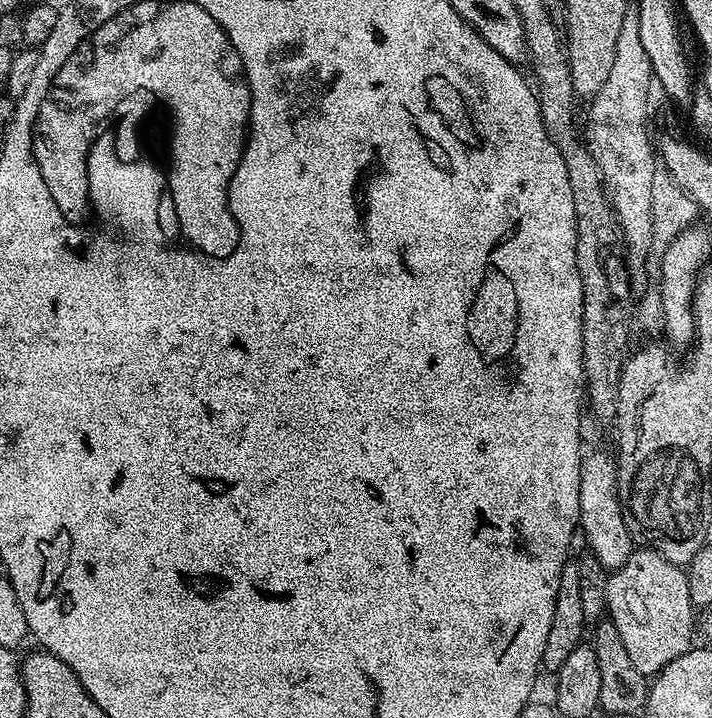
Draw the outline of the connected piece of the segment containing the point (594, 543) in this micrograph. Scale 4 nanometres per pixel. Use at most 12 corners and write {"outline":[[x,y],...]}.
{"outline":[[616,456],[580,461],[579,531],[605,570],[634,541],[622,518]]}

